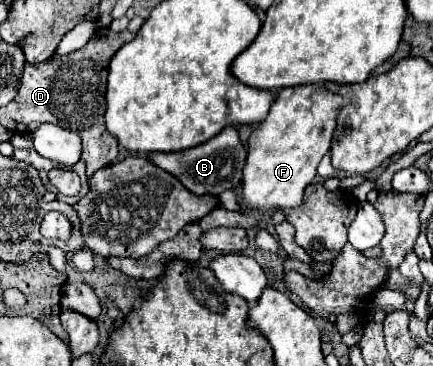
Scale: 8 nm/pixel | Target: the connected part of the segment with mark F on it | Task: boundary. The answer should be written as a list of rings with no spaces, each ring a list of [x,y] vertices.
[[[322,84],[290,86],[278,92],[266,122],[256,126],[248,140],[248,156],[242,170],[242,204],[248,210],[266,214],[304,204],[304,190],[316,178],[316,168],[330,150],[336,112],[344,104],[344,98],[326,92]]]

